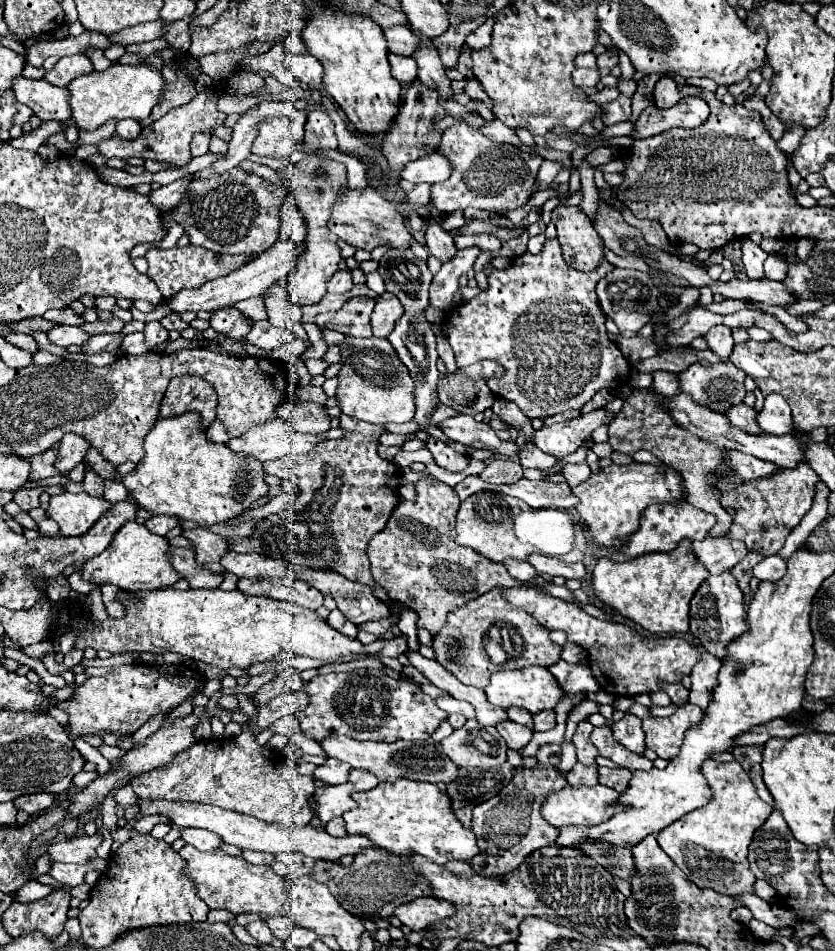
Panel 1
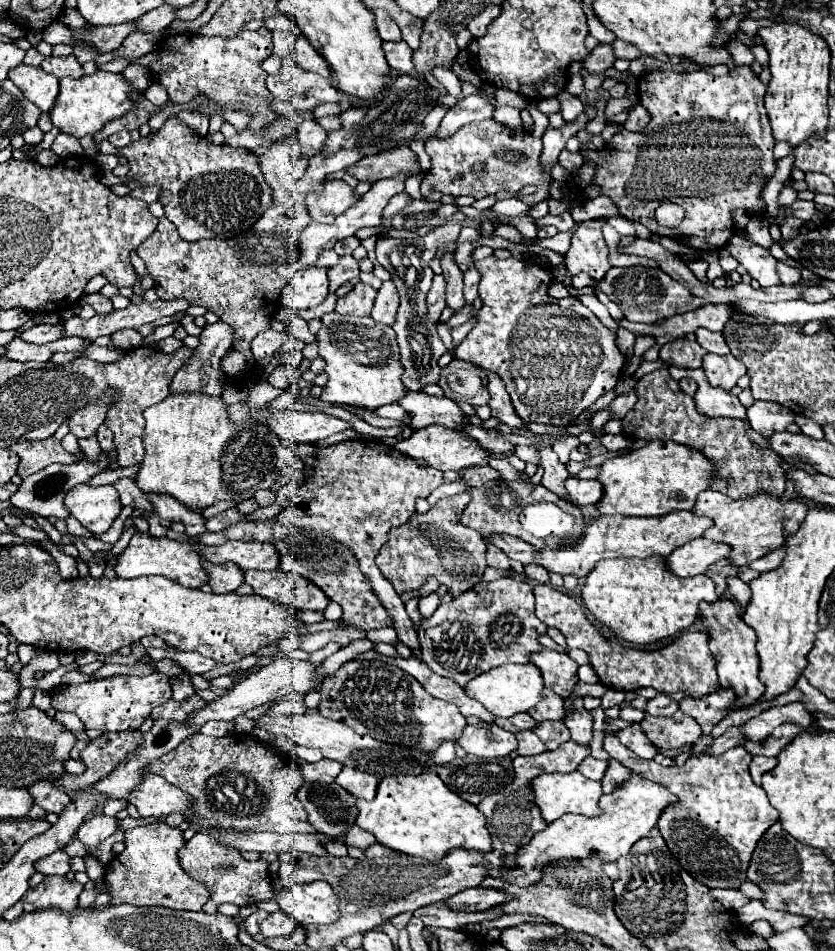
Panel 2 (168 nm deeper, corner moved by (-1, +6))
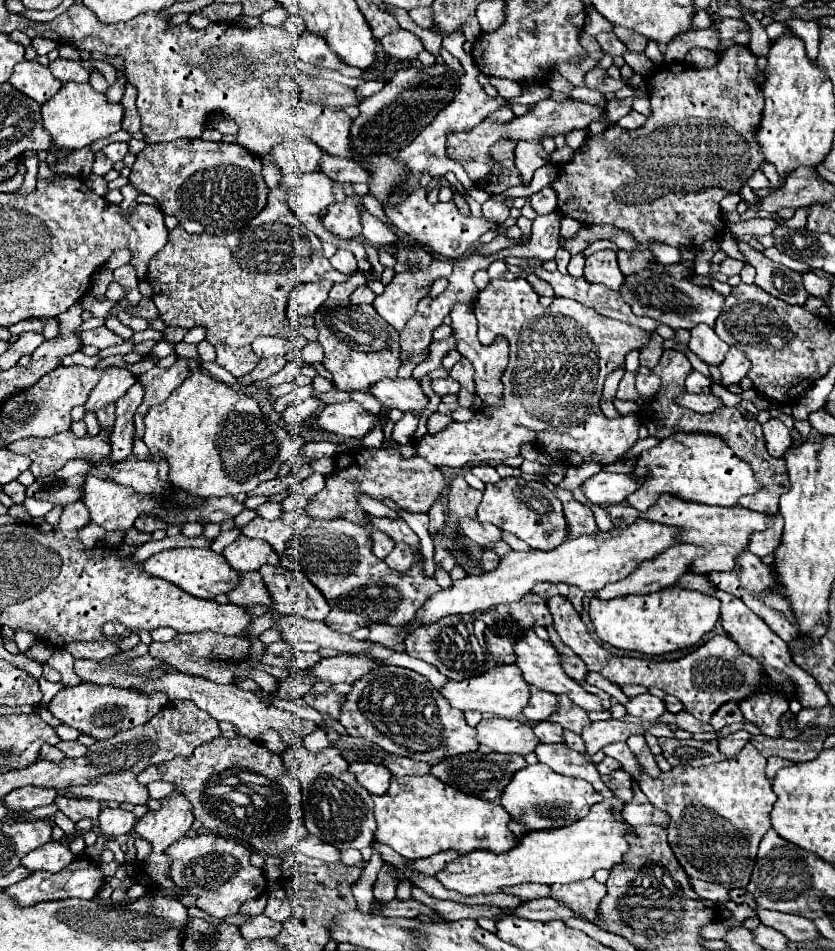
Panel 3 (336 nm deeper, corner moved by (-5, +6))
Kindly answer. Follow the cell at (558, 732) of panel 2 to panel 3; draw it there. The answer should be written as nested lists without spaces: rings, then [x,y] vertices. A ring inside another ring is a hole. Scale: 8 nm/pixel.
[[[565,731],[563,743],[565,743],[569,749],[573,749],[573,751],[579,751],[579,753],[583,753],[583,751],[585,751],[583,739],[581,739],[577,733],[569,733],[569,731]]]

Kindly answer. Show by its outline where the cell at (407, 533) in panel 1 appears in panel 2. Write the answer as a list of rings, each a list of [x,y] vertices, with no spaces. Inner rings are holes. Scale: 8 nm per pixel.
[[[469,491],[441,499],[425,515],[415,513],[407,523],[390,530],[389,541],[381,547],[381,553],[377,555],[375,562],[379,571],[385,575],[385,579],[393,583],[393,589],[399,595],[407,591],[417,591],[429,575],[435,575],[439,583],[447,585],[449,593],[455,597],[481,581],[481,575],[487,567],[487,545],[477,531],[463,527],[459,521],[469,501]]]

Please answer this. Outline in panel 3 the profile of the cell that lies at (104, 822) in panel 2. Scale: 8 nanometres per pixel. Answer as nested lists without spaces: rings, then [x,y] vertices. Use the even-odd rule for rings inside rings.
[[[103,807],[103,811],[99,813],[99,825],[97,825],[97,833],[105,839],[111,839],[115,835],[123,835],[129,833],[135,825],[137,817],[129,811],[123,809],[109,809]]]

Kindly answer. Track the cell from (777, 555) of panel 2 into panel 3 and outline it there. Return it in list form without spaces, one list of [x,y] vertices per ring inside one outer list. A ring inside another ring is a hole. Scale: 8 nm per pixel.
[[[775,517],[765,531],[757,531],[751,537],[749,551],[753,551],[757,557],[765,557],[775,553],[775,549],[781,545],[781,535],[783,535],[783,517]]]

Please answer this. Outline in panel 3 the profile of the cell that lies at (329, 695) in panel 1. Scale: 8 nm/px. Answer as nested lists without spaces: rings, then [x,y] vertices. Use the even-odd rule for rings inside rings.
[[[381,665],[373,673],[367,673],[367,677],[361,677],[361,681],[355,681],[345,695],[339,721],[349,735],[365,737],[393,755],[429,765],[437,765],[453,755],[477,751],[479,747],[475,727],[467,725],[463,713],[453,709],[427,677],[403,667]]]

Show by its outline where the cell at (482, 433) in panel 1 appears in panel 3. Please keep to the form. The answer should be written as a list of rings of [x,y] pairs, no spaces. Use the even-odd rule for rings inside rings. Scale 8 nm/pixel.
[[[381,379],[371,395],[379,399],[379,403],[387,409],[401,409],[403,413],[411,413],[417,419],[423,415],[429,405],[429,397],[421,391],[419,383],[411,379]]]

